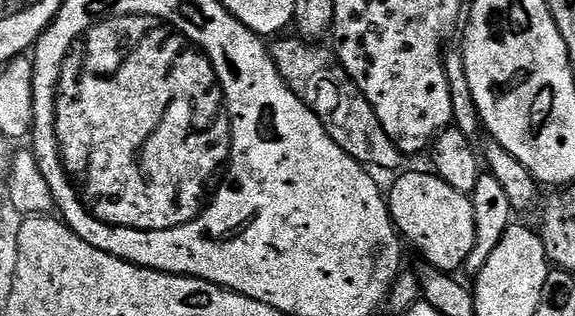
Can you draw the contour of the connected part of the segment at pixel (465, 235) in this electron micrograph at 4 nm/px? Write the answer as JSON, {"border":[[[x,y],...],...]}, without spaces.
{"border":[[[408,169],[395,178],[396,184],[392,192],[387,192],[386,198],[396,230],[424,254],[423,262],[427,266],[449,273],[459,272],[468,260],[476,236],[471,198],[435,173]]]}

